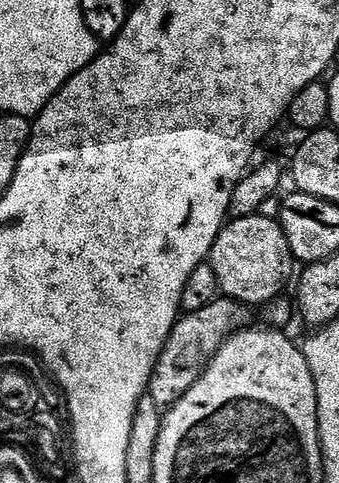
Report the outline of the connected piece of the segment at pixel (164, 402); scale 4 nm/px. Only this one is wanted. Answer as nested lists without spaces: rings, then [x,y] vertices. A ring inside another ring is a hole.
[[[216,299],[201,311],[180,316],[171,328],[169,339],[161,351],[158,363],[155,364],[155,370],[151,373],[149,401],[151,397],[152,403],[160,411],[166,411],[176,401],[181,400],[224,341],[240,327],[248,324],[247,313],[248,310],[237,301]]]

